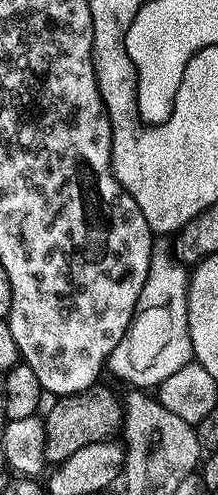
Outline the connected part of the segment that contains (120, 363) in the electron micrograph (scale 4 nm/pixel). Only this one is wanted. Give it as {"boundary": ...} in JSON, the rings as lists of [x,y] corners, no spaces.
{"boundary":[[[156,236],[151,247],[149,275],[145,287],[141,287],[131,326],[121,343],[113,347],[109,358],[109,369],[121,380],[128,381],[131,387],[158,387],[173,375],[173,371],[181,371],[181,367],[192,364],[191,336],[187,326],[188,280],[188,266],[175,256],[172,242],[166,236]]]}

